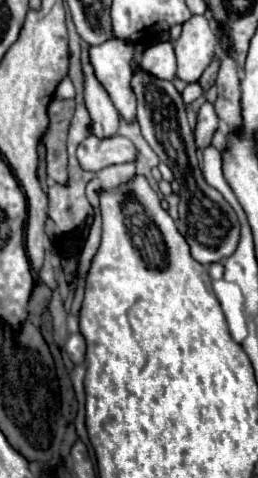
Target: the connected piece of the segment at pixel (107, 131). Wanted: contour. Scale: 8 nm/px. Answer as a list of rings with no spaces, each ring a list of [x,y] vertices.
[[[86,49],[82,51],[82,65],[84,65],[84,97],[86,97],[86,109],[90,113],[92,121],[92,135],[96,137],[114,137],[118,131],[118,111],[112,105],[106,89],[98,83],[94,77],[94,71],[88,63],[88,53]]]

